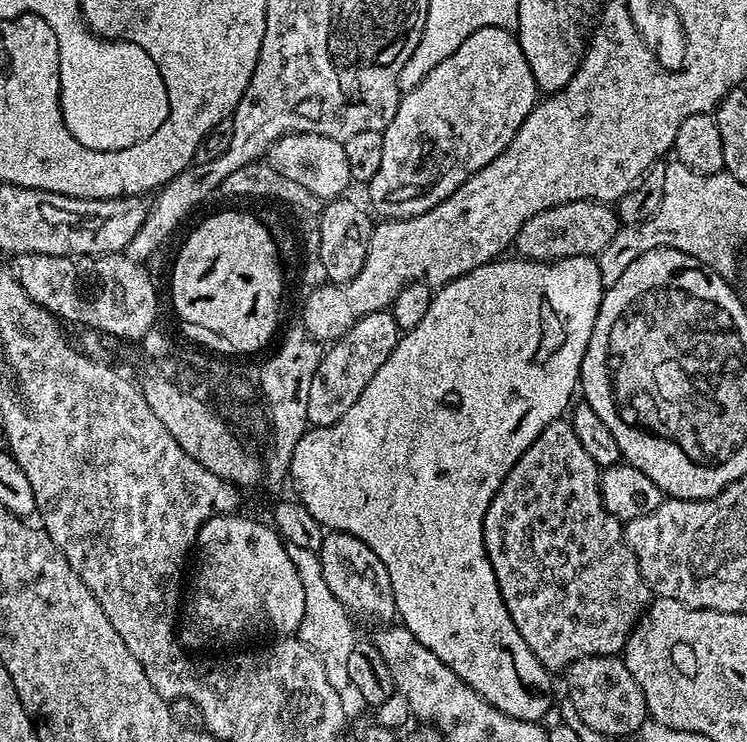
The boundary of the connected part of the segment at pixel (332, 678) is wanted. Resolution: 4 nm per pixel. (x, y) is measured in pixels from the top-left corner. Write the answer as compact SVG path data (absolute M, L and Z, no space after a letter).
M287 545L290 562L294 562L294 570L298 570L298 579L302 582L302 590L306 593L306 610L302 610L302 622L298 629L298 639L322 662L322 670L326 670L326 682L334 686L334 690L343 693L350 685L350 654L354 650L358 633L352 623L353 617L348 609L334 598L330 586L326 586L326 577L322 575L322 562L314 550L305 550L303 546Z

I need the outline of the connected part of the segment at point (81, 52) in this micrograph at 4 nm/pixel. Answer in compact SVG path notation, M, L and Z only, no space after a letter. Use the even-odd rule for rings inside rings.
M78 34L78 50L62 50L62 100L68 126L72 132L88 146L93 148L118 148L124 146L124 154L132 156L132 148L156 140L156 132L172 120L171 99L162 94L162 85L158 69L146 52L110 38L106 44L96 42L88 34Z

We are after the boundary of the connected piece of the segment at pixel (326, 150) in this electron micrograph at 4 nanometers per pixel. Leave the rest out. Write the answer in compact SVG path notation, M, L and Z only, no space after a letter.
M289 130L277 135L276 141L268 146L266 163L278 170L278 174L306 186L306 190L310 190L310 194L314 194L322 202L343 197L347 193L344 191L347 190L348 184L353 183L343 143L332 136L323 136L320 132Z

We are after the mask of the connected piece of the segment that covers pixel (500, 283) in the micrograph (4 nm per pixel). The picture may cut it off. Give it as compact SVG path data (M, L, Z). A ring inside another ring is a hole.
M575 256L574 258L550 261L525 260L523 258L508 259L497 258L488 264L483 264L466 274L462 274L458 278L454 278L448 284L439 285L435 289L432 301L430 302L430 310L426 310L426 315L423 316L422 322L418 322L418 326L407 329L401 335L400 341L396 343L394 350L390 354L390 358L386 358L386 362L382 362L378 374L374 374L374 378L370 378L370 386L366 386L366 390L362 390L362 398L358 398L358 402L354 402L354 406L350 406L350 410L346 410L346 414L342 414L342 418L338 418L338 422L334 422L325 428L309 427L298 439L298 444L294 448L293 460L290 462L289 474L291 487L296 487L297 493L295 492L295 495L300 503L306 506L306 510L310 510L310 514L314 514L314 518L318 518L318 522L324 525L325 529L333 532L354 534L354 538L362 538L362 542L366 542L366 546L370 546L370 550L374 550L374 554L378 554L378 558L382 558L382 566L386 566L387 572L390 573L390 586L394 590L394 602L396 603L396 614L399 623L403 627L408 628L410 634L414 634L414 638L418 638L418 642L422 642L422 646L426 646L426 650L438 654L438 658L442 658L442 662L446 662L446 666L450 666L450 670L454 670L454 674L458 674L458 678L462 678L462 682L466 682L477 694L482 698L486 698L486 702L490 702L495 708L502 710L502 714L513 716L519 720L539 722L542 714L546 714L546 710L550 710L554 706L554 700L552 700L552 680L548 677L551 675L549 669L544 668L540 659L530 650L530 646L526 646L526 642L522 642L522 634L518 634L518 630L502 602L502 594L498 590L498 582L494 578L494 570L490 566L490 558L486 554L486 546L484 545L484 519L494 494L500 488L500 484L506 478L506 474L510 474L514 462L518 462L518 458L522 458L524 451L536 441L538 434L542 434L542 430L546 430L546 426L550 426L550 422L561 419L569 411L570 405L574 400L572 395L577 395L578 392L582 358L586 354L586 346L590 342L590 334L594 330L594 322L598 318L598 310L602 306L602 298L604 297L606 286L602 282L599 263L591 256Z

